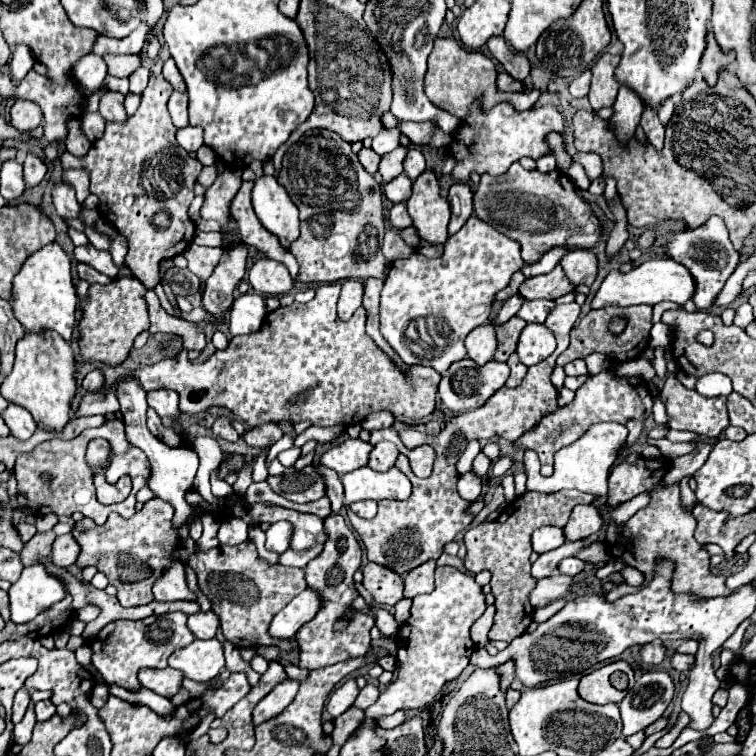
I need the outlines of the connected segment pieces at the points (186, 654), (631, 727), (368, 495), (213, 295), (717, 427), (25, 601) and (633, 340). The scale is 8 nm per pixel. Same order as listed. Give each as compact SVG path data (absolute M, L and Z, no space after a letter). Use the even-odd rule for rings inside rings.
M216 638L194 640L186 648L176 650L168 658L168 666L184 672L190 680L210 682L224 670L224 648Z
M644 672L634 682L634 688L630 688L626 698L618 704L624 722L624 736L636 734L656 722L664 714L672 696L674 684L666 672Z
M362 466L354 472L342 474L340 480L344 484L346 504L358 500L382 500L382 498L406 500L412 492L410 480L396 466L386 472L376 472L368 466Z
M238 244L234 248L224 250L220 264L216 266L214 274L206 280L204 292L202 292L202 306L220 316L226 308L232 306L234 300L234 288L242 280L246 270L246 246Z
M668 376L664 382L664 388L660 390L660 400L666 406L668 414L668 428L672 430L692 430L702 436L720 436L728 428L728 412L726 412L726 398L704 398L696 390L688 390L680 384L676 376Z
M34 564L22 570L22 576L10 586L8 596L10 618L16 624L26 624L60 602L66 596L66 584L58 576L52 576L44 564Z
M628 306L622 307L604 307L600 310L590 310L570 332L570 348L558 356L558 366L564 366L576 358L586 358L588 354L592 352L602 352L606 354L608 358L616 360L618 362L624 362L624 360L630 360L630 358L640 358L642 352L648 348L650 344L650 328L652 328L652 306ZM614 316L622 316L626 320L626 328L614 336L608 326L610 320Z

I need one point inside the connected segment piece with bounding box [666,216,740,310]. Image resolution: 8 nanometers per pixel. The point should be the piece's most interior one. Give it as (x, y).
(702, 251)

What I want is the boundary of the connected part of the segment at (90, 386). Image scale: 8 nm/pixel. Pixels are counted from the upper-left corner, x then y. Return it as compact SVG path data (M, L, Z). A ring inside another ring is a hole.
M92 370L90 374L86 374L86 378L84 378L82 386L84 386L86 390L92 390L92 392L96 392L96 390L102 390L102 388L106 386L102 370Z

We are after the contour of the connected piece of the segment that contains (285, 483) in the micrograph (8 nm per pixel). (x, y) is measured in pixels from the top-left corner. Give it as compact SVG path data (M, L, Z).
M314 466L304 470L286 468L284 476L268 476L266 482L276 494L292 502L312 502L326 496L326 484L322 484L322 474Z

